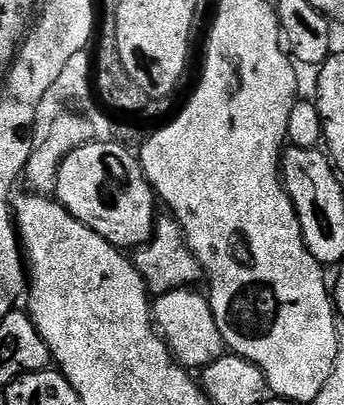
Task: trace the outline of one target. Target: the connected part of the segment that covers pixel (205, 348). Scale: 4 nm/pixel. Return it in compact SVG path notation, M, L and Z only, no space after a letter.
M182 288L157 296L152 303L152 314L170 354L187 369L212 365L212 361L219 359L227 350L224 337L220 337L220 328L216 325L210 300L203 292L201 295L198 289Z

